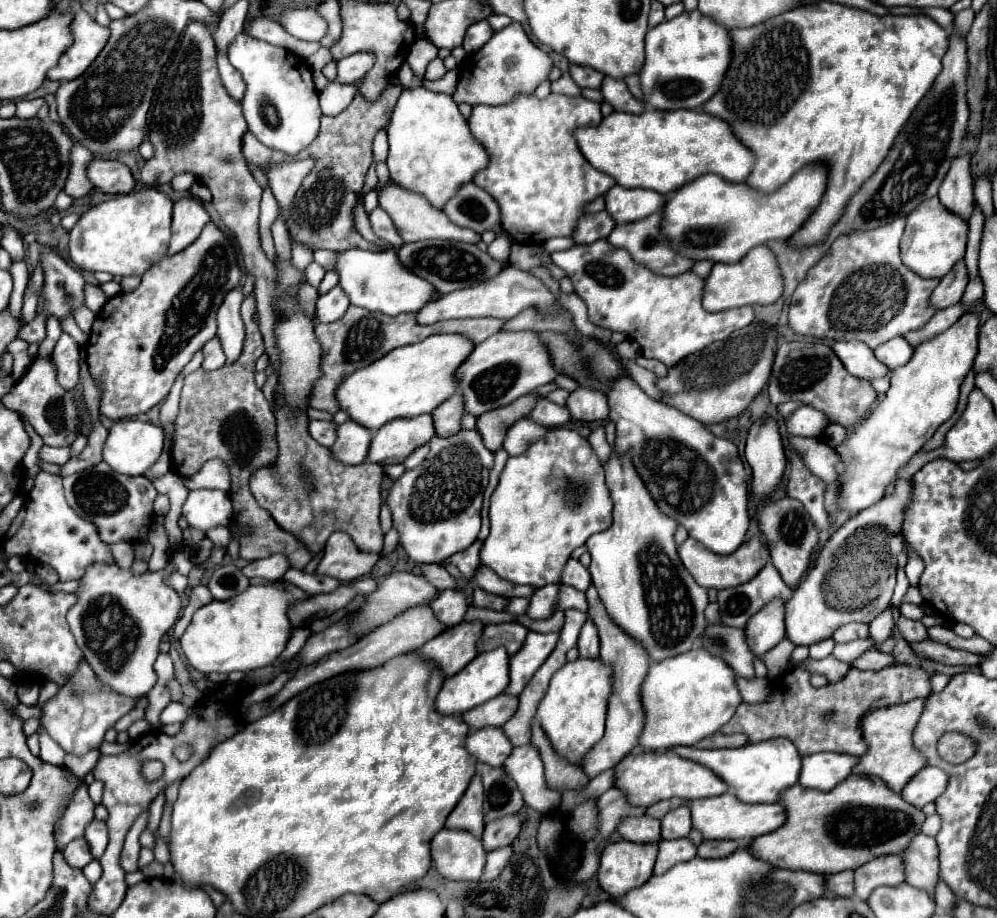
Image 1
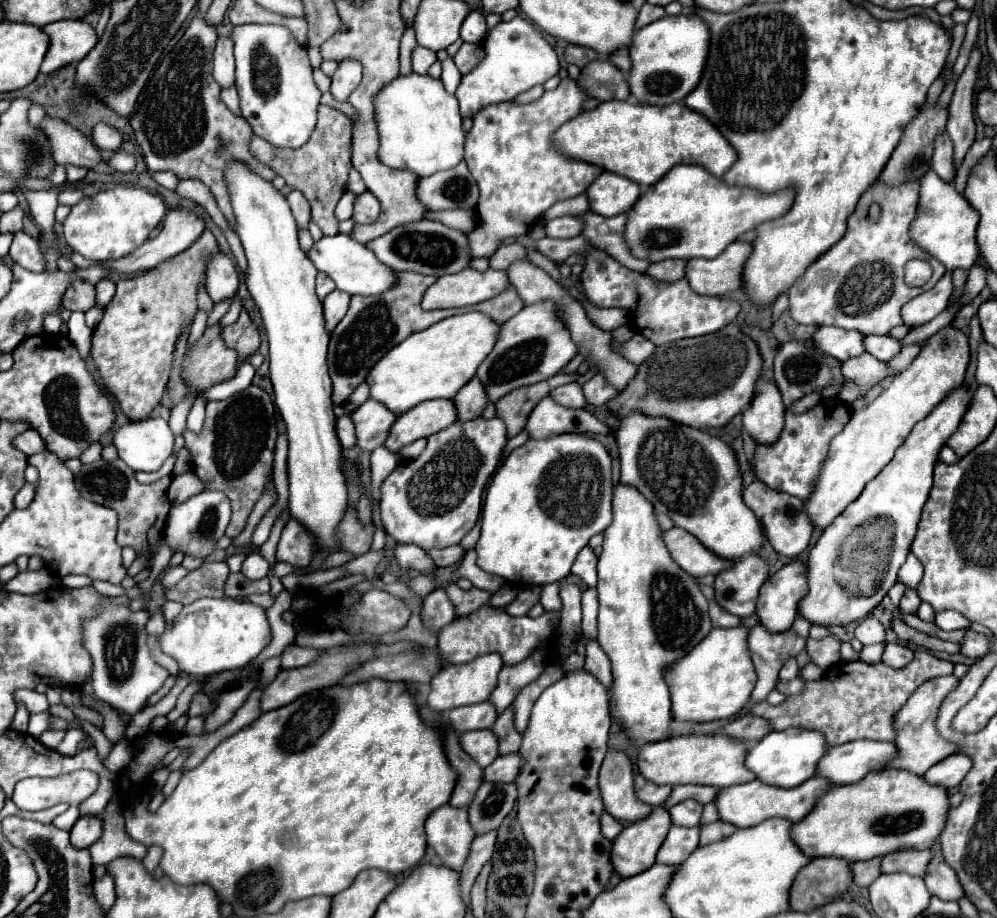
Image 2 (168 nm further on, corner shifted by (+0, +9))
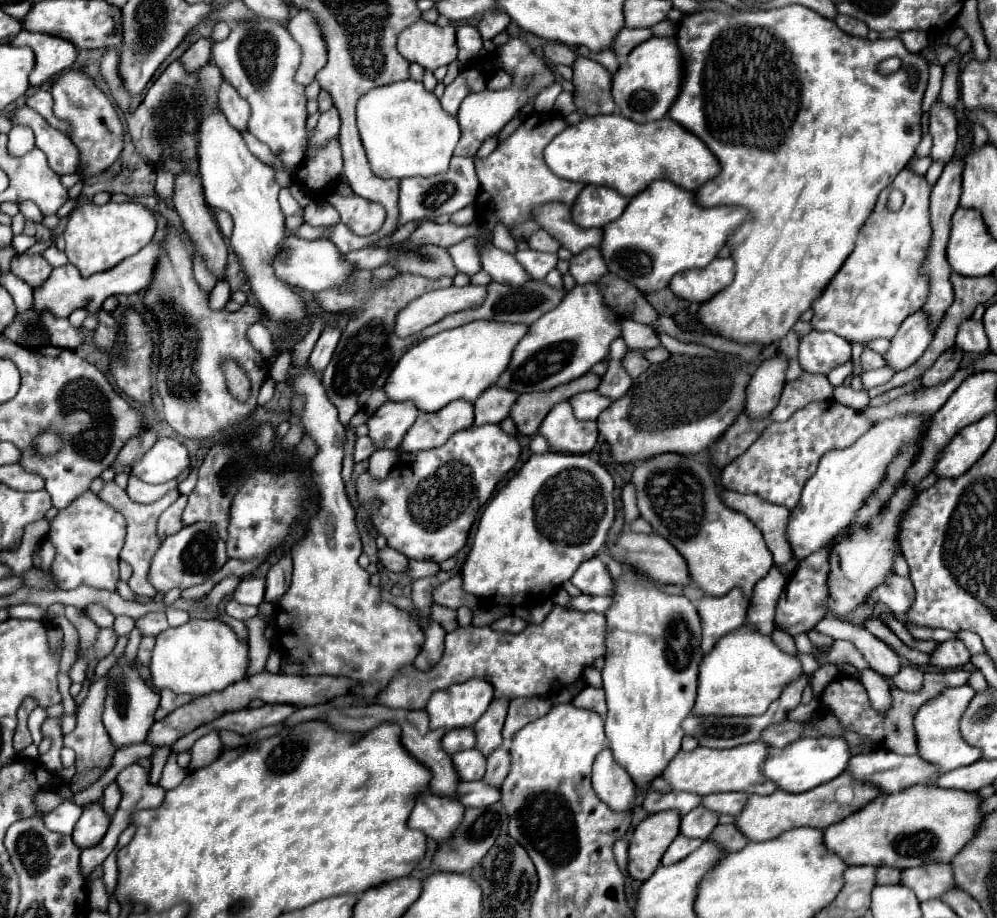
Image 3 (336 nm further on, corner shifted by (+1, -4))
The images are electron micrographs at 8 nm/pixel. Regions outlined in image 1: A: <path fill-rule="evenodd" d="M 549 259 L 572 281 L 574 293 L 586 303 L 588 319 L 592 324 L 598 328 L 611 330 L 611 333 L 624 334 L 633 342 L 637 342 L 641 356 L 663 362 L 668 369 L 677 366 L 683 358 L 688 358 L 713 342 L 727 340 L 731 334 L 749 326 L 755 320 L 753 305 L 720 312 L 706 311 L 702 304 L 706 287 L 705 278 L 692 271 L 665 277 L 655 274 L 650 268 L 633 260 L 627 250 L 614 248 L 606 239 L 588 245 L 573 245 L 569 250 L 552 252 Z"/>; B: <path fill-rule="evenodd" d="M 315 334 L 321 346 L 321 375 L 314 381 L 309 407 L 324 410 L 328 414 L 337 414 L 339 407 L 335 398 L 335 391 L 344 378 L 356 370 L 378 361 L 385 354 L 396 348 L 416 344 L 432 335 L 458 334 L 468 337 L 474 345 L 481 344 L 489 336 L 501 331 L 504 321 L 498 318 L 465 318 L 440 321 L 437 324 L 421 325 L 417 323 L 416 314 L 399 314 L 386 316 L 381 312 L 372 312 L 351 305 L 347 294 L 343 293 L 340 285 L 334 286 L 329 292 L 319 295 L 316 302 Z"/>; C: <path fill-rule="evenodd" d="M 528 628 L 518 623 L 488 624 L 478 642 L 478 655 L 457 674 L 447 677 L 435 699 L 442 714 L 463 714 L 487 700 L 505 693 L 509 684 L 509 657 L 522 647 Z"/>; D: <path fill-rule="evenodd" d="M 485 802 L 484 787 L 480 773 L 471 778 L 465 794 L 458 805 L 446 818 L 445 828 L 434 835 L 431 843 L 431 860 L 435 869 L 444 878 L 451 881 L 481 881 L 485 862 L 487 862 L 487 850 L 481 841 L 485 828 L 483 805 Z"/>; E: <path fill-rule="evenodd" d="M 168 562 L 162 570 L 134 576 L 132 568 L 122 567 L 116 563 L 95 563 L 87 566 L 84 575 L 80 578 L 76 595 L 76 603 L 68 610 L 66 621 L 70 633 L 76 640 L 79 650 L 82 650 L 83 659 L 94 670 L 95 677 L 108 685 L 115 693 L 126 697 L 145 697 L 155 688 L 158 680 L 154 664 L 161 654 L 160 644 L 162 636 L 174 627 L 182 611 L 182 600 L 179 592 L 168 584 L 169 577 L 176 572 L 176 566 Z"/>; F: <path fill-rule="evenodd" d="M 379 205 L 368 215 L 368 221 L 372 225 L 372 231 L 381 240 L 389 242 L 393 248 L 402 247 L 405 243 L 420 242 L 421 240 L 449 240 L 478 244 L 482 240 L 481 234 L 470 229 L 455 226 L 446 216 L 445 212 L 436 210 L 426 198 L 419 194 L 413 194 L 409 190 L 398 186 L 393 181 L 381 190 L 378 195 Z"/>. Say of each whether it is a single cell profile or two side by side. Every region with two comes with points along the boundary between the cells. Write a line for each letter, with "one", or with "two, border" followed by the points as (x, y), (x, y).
A: one
B: two, border (351, 305), (334, 321), (329, 323), (316, 322)
C: two, border (479, 653), (500, 645), (510, 655)
D: two, border (445, 827), (448, 829), (468, 830), (480, 839)
E: one
F: two, border (378, 205), (391, 218), (404, 243)

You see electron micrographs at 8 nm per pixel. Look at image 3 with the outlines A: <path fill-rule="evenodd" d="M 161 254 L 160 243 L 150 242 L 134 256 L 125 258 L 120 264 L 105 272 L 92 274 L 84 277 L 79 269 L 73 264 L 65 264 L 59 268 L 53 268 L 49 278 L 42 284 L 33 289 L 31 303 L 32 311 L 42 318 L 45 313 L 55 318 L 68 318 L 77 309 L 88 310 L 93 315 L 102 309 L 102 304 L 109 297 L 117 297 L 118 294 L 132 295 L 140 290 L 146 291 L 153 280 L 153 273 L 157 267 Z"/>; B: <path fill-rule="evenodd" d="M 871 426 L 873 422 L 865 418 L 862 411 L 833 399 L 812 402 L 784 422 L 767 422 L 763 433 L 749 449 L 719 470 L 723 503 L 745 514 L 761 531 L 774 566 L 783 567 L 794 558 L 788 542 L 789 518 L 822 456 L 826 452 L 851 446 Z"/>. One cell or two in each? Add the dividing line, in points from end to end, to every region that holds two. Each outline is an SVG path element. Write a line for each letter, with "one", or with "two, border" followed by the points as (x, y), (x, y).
A: one
B: two, border (723, 488), (740, 493), (756, 494), (771, 503), (783, 505), (790, 511)

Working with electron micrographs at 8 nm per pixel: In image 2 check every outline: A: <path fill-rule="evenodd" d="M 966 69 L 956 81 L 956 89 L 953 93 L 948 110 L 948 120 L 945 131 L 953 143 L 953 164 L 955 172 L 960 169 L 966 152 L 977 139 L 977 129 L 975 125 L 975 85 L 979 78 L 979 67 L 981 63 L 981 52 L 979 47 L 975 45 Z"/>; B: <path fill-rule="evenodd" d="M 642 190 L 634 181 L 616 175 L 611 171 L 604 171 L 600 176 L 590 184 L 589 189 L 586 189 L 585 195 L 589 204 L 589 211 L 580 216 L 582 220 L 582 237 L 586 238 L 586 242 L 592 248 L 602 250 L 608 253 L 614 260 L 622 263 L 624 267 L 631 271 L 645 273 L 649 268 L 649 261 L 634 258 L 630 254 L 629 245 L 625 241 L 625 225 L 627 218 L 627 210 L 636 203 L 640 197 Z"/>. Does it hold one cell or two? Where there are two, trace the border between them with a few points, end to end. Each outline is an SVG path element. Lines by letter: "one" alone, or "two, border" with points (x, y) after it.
A: one
B: two, border (589, 210), (604, 216), (626, 214)

